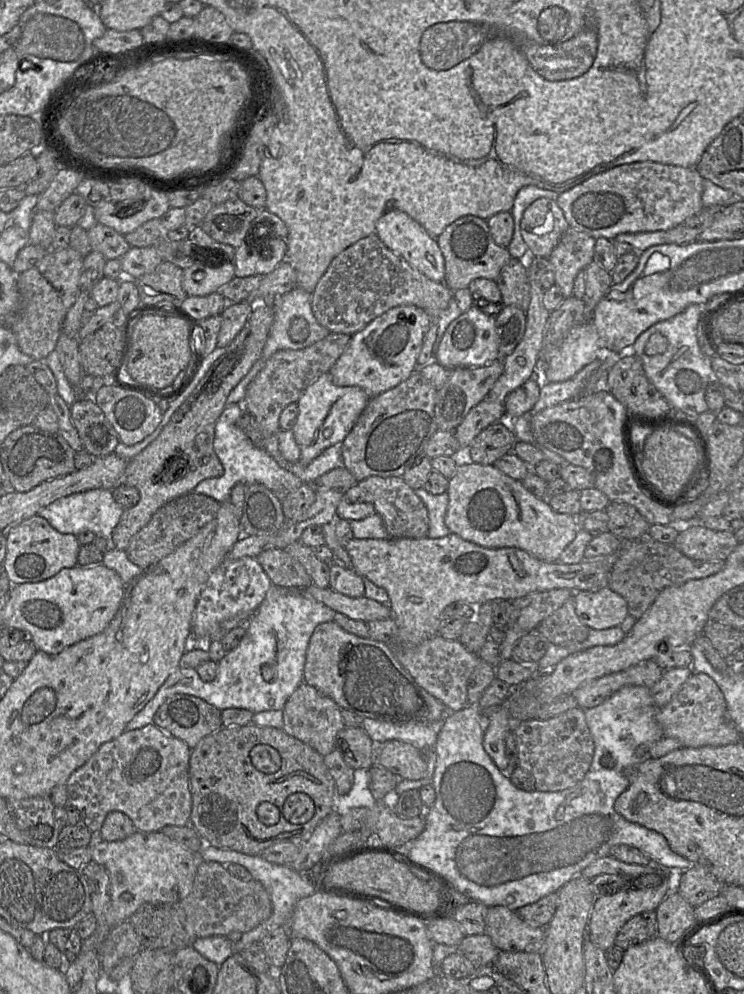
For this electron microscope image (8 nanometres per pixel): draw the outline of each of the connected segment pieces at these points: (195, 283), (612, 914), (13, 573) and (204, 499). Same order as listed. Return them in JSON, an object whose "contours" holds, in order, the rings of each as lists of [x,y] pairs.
{"contours":[[[[199,259],[195,260],[195,263],[187,269],[183,269],[182,274],[182,288],[188,296],[205,296],[214,292],[224,284],[228,283],[235,277],[235,267],[232,262],[224,261],[220,266],[214,266],[220,260],[216,260],[215,263],[207,262],[203,264]]],[[[670,869],[669,875],[664,876],[657,887],[630,887],[613,894],[596,897],[588,919],[586,938],[607,953],[614,946],[617,933],[628,920],[640,913],[655,911],[670,892],[677,892],[680,874],[679,869]]],[[[36,514],[12,528],[7,538],[3,565],[12,584],[33,583],[53,577],[64,568],[78,565],[81,545],[74,534],[57,531],[45,518]]],[[[194,491],[173,498],[162,505],[153,514],[150,521],[131,538],[128,547],[125,549],[128,559],[142,569],[147,569],[159,562],[192,538],[212,520],[220,504],[212,497]]]]}

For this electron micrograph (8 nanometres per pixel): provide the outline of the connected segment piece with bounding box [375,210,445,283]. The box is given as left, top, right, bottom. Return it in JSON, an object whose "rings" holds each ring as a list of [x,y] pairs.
{"rings":[[[400,210],[386,211],[376,223],[375,234],[387,248],[403,257],[411,266],[430,280],[443,282],[445,279],[445,259],[433,238],[417,221]]]}

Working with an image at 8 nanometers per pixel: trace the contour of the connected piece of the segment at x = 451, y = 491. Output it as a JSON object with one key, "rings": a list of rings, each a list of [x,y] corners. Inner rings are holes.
{"rings":[[[458,457],[456,458],[459,461],[459,465],[457,467],[455,475],[449,480],[449,487],[447,490],[449,503],[445,515],[445,524],[449,528],[450,532],[452,534],[460,536],[462,539],[466,541],[472,542],[484,548],[518,548],[531,554],[539,560],[548,563],[557,562],[561,553],[575,539],[577,532],[579,531],[577,518],[573,515],[561,514],[554,511],[547,503],[547,499],[537,498],[522,485],[521,481],[515,480],[507,476],[493,465],[481,465],[473,462],[468,462],[467,460],[460,460]]]}

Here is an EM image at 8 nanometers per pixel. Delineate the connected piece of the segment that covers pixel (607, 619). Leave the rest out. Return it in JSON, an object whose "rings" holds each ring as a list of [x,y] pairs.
{"rings":[[[609,587],[574,592],[572,599],[577,616],[589,629],[619,627],[629,615],[625,599]]]}

